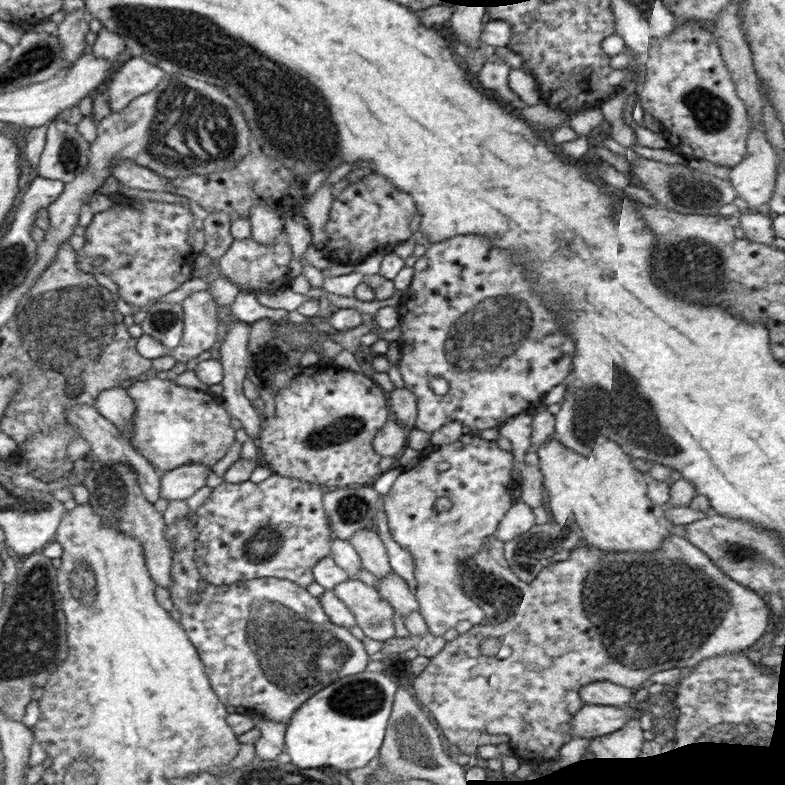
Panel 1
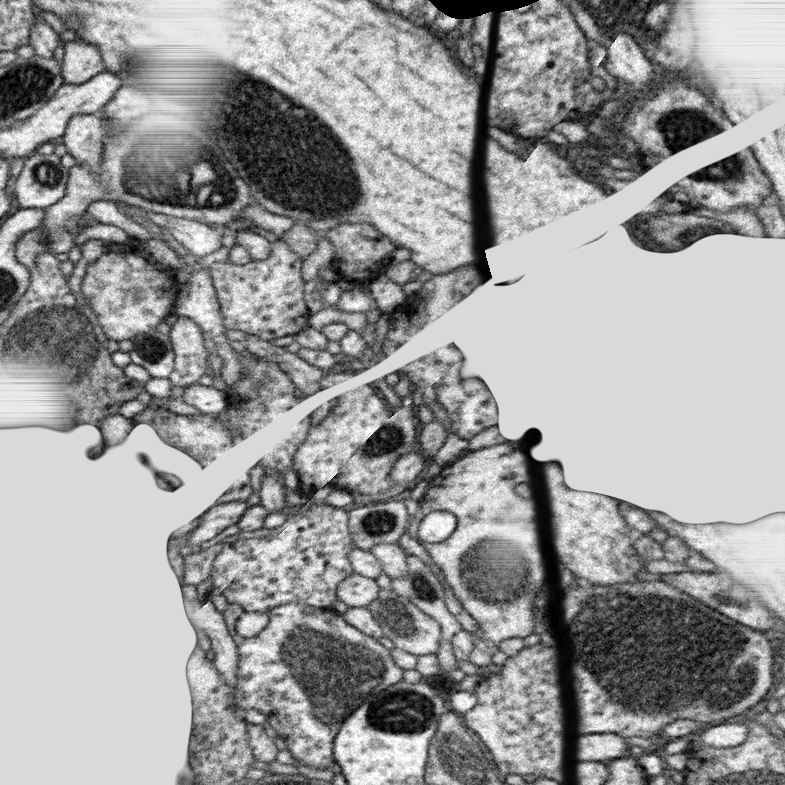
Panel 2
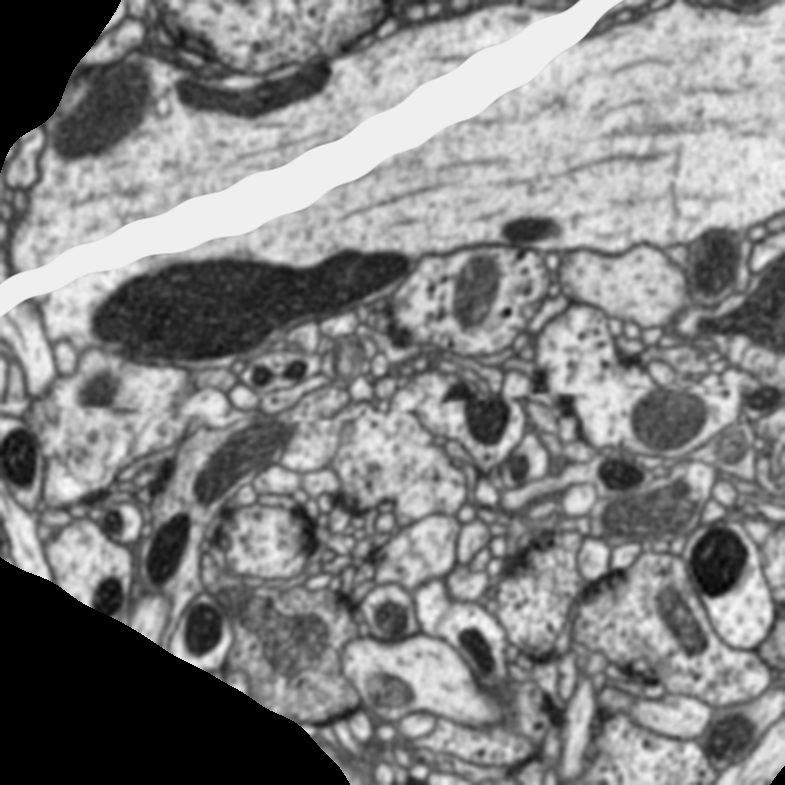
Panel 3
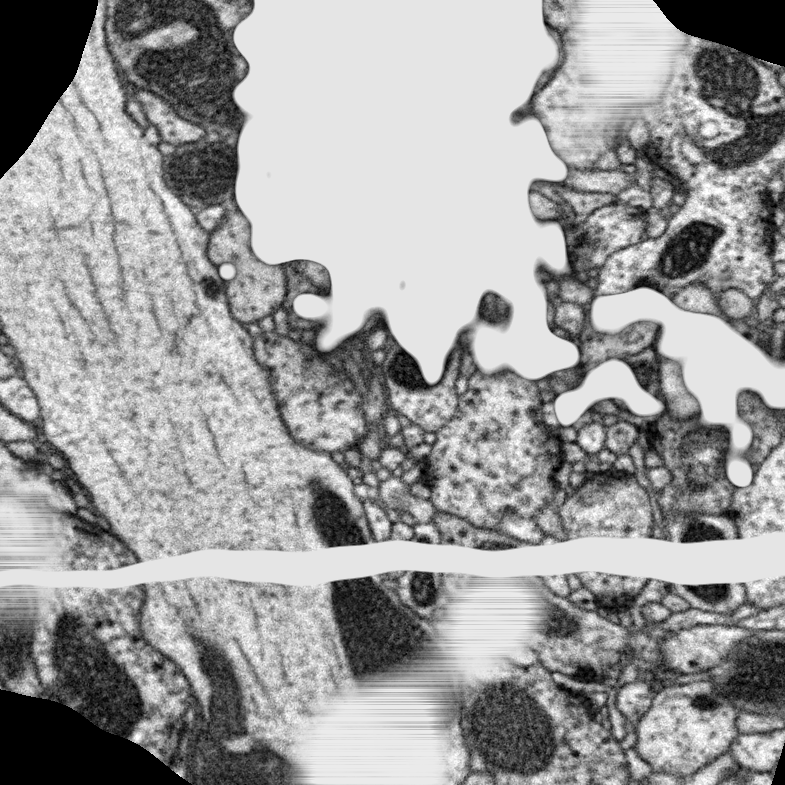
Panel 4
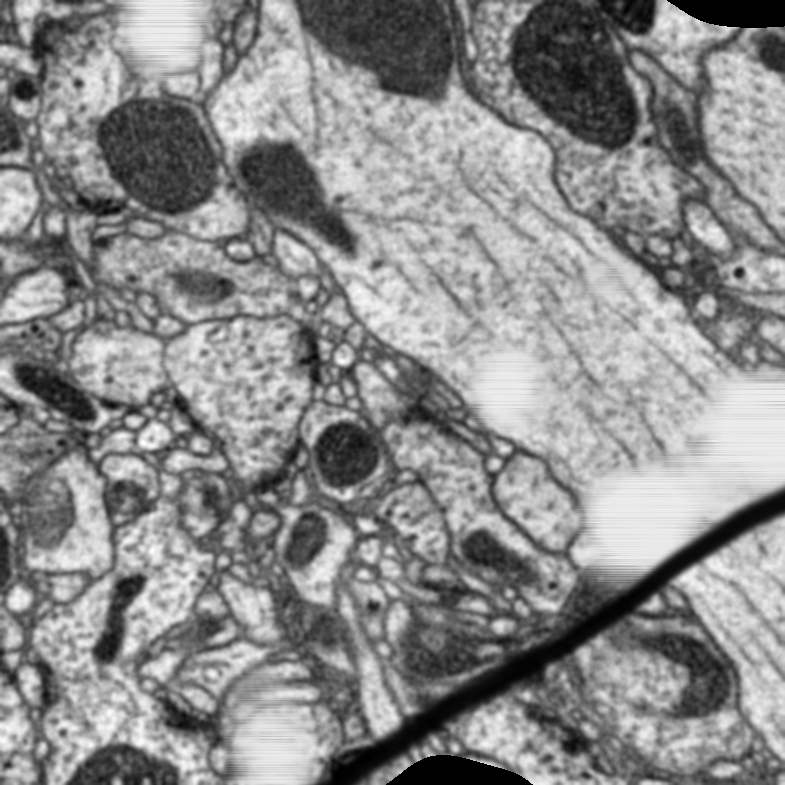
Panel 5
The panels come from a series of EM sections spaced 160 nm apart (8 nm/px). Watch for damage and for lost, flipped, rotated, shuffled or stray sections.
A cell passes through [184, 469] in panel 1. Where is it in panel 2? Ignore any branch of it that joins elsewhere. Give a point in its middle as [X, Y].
[220, 517]

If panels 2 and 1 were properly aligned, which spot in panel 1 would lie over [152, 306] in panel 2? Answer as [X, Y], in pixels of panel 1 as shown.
[159, 283]

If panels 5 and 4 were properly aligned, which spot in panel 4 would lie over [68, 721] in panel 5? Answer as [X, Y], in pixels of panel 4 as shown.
[763, 195]

